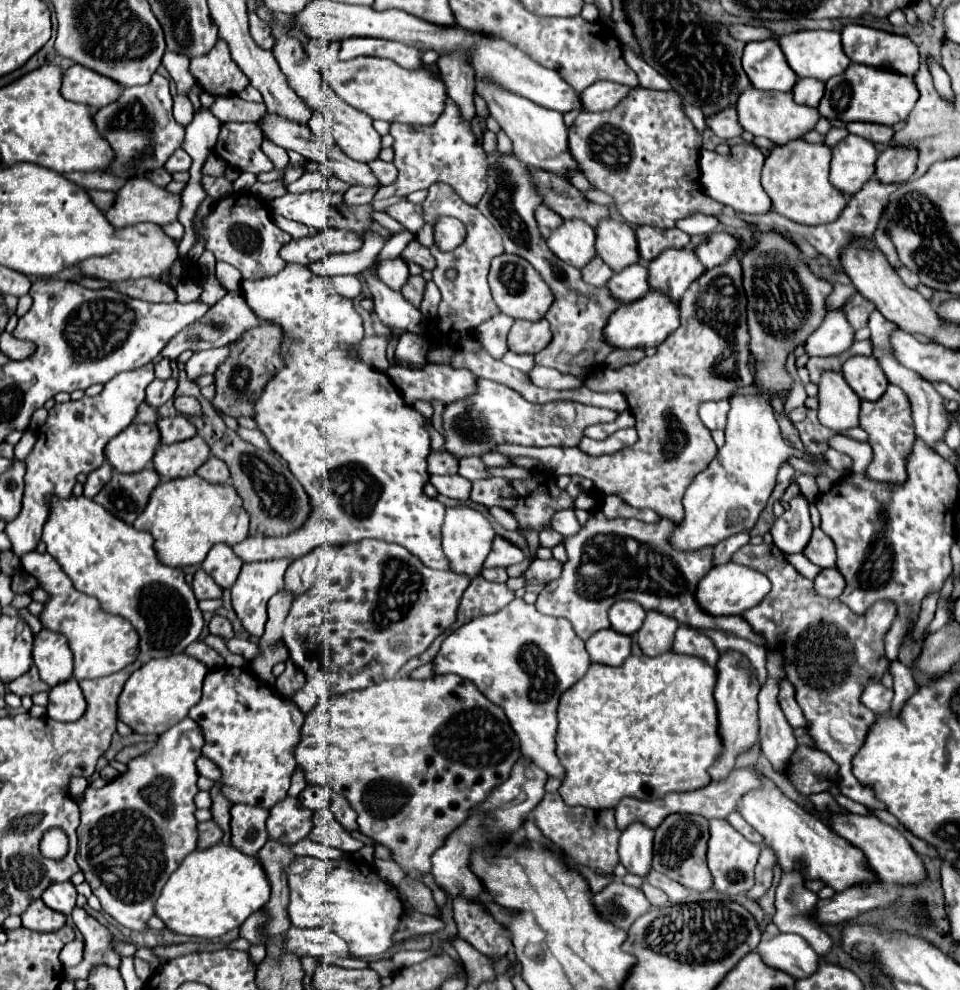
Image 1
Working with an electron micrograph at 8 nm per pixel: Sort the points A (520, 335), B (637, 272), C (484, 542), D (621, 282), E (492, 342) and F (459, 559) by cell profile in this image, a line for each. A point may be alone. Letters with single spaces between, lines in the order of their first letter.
A
B D
C F
E

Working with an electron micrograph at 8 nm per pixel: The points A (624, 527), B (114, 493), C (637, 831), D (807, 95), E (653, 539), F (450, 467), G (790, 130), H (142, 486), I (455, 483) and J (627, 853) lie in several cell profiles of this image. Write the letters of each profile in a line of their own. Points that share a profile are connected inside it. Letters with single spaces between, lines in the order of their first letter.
A E
B H
C J
D
F
G
I

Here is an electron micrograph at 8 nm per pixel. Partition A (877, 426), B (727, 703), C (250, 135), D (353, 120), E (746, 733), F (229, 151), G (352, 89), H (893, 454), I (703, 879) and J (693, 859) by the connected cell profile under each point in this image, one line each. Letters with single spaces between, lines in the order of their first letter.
A H
B E
C F
D
G
I J

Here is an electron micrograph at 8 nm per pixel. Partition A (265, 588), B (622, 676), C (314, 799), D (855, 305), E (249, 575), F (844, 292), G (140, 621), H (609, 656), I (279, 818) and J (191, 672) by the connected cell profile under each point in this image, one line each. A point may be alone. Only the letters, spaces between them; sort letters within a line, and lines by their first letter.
A E
B
C
D
F
G
H
I
J

